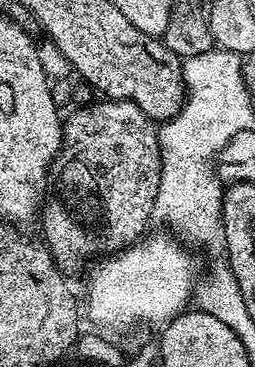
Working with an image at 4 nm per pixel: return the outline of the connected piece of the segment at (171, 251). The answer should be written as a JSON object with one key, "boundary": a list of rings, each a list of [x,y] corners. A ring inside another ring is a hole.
{"boundary":[[[157,231],[154,236],[146,235],[140,242],[98,259],[92,265],[93,272],[88,273],[87,280],[93,283],[93,316],[97,316],[97,320],[105,320],[105,330],[129,328],[140,320],[150,320],[161,326],[186,311],[194,295],[193,262],[188,252],[181,248],[183,244],[180,239],[174,238],[168,231]]]}

